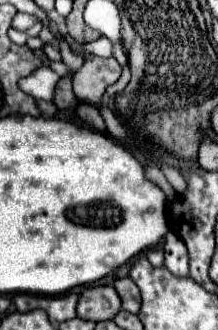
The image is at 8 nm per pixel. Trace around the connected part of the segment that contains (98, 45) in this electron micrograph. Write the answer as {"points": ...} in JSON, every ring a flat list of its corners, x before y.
{"points":[[100,37,92,43,84,43,76,49,80,55,98,55,98,57,110,57,112,55,112,43,106,37]]}

